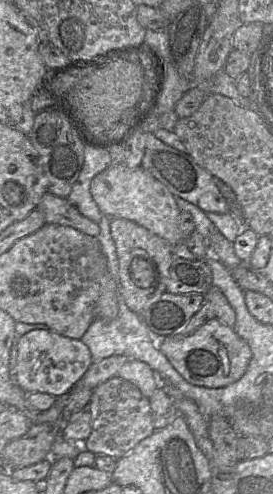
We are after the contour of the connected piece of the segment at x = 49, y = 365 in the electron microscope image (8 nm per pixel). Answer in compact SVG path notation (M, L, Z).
M35 329L18 340L16 380L26 393L43 392L56 397L69 393L91 365L91 352L81 339L72 339L48 329Z

